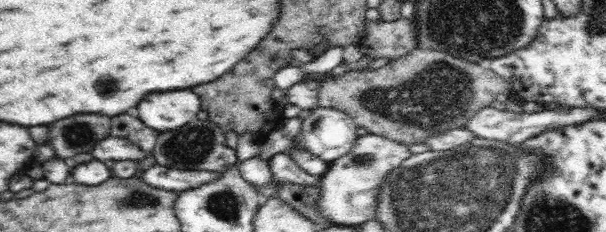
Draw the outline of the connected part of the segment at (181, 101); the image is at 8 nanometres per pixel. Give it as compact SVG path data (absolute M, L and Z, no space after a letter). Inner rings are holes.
M168 91L146 95L138 103L138 117L157 132L170 131L196 119L201 101L192 91Z

